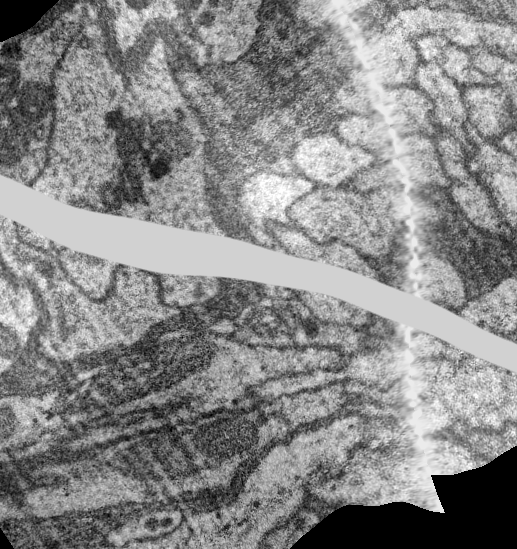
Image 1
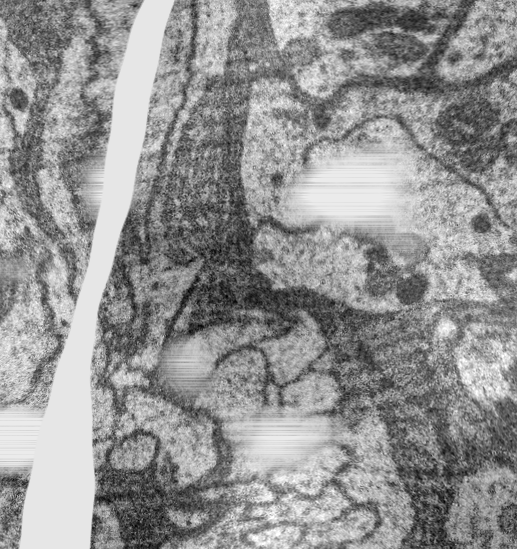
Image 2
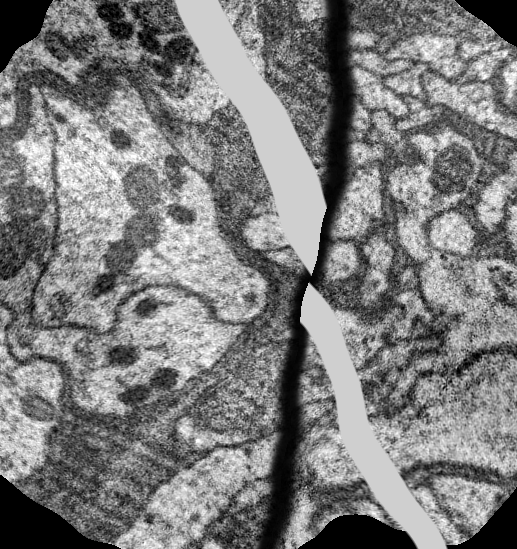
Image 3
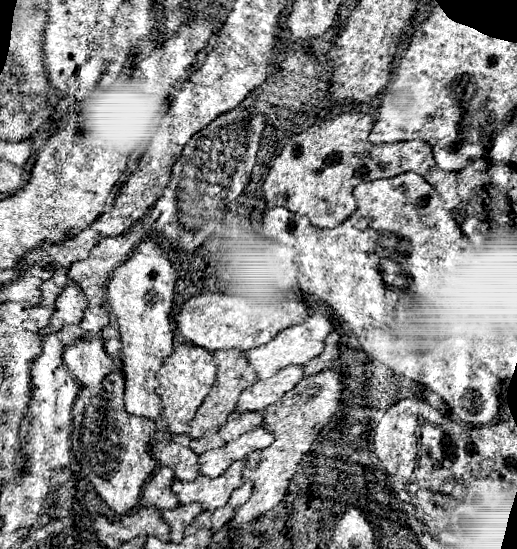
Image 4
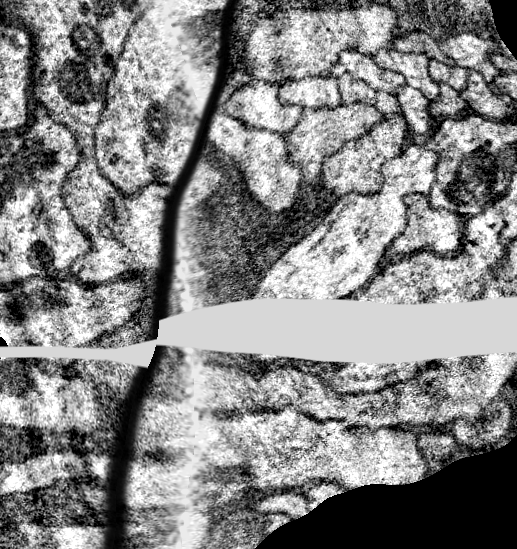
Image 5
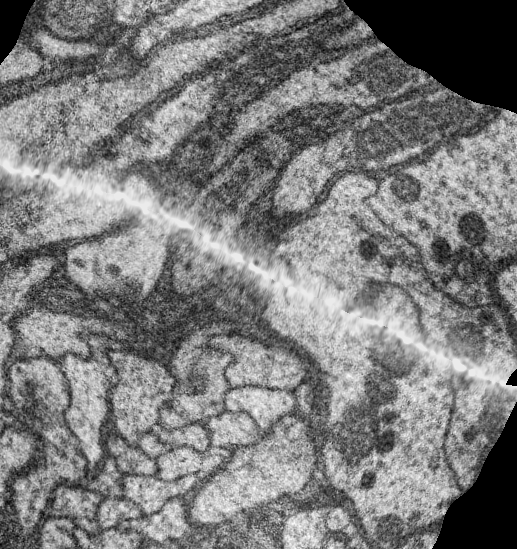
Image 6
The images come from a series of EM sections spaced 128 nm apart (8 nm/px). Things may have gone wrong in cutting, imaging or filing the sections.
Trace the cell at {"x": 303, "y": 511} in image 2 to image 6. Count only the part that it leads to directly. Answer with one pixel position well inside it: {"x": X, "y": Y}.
{"x": 150, "y": 495}

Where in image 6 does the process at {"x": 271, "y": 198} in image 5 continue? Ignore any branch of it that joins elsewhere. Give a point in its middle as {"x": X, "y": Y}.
{"x": 255, "y": 364}

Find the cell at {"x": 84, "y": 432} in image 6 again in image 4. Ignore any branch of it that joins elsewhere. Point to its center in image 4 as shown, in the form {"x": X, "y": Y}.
{"x": 141, "y": 295}

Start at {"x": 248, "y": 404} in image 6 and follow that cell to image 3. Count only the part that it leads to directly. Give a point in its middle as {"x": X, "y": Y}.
{"x": 268, "y": 231}

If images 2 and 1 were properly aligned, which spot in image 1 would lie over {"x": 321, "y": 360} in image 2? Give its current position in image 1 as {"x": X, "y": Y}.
{"x": 267, "y": 164}

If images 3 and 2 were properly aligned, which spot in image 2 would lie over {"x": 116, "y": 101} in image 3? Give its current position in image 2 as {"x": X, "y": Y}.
{"x": 503, "y": 292}

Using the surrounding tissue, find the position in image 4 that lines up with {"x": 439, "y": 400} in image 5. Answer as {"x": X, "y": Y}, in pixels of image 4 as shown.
{"x": 7, "y": 292}

